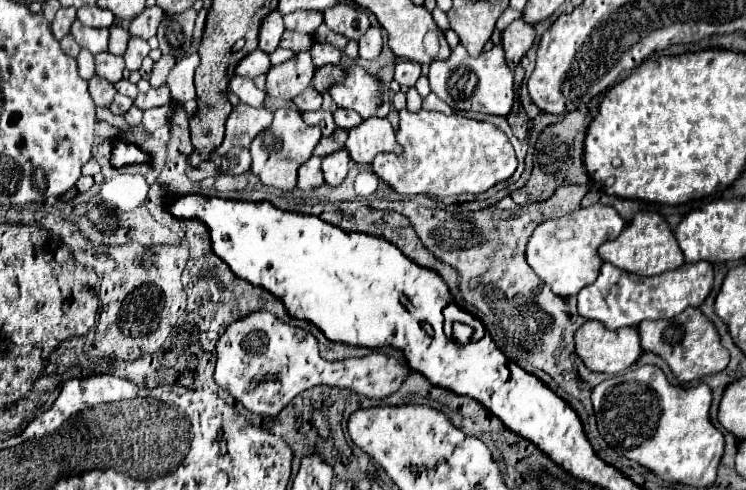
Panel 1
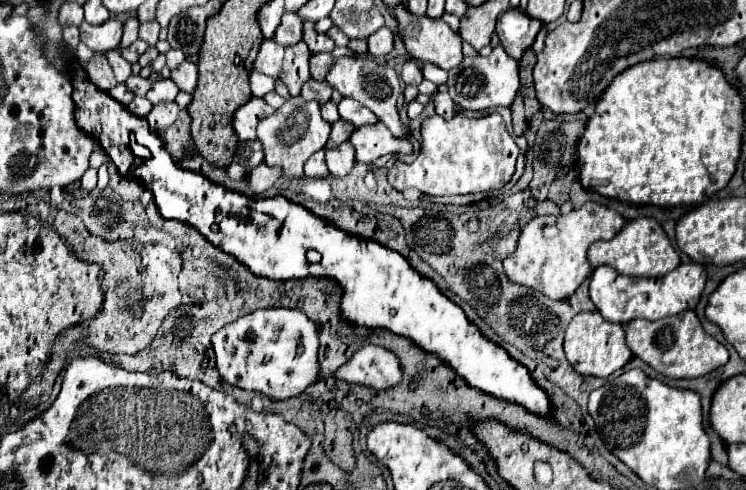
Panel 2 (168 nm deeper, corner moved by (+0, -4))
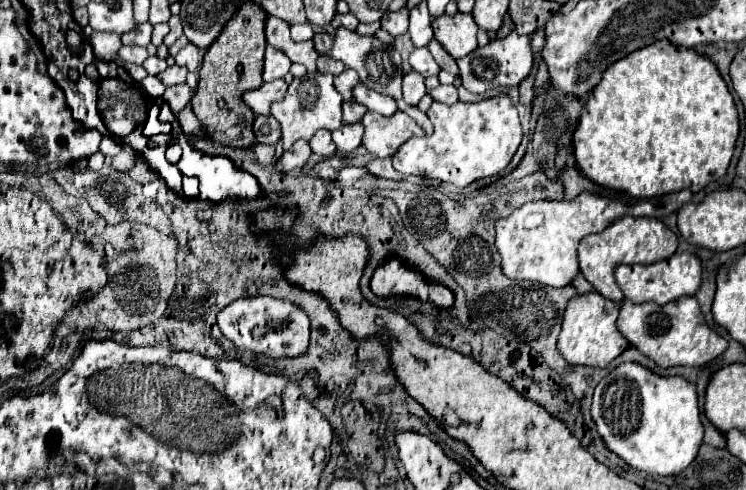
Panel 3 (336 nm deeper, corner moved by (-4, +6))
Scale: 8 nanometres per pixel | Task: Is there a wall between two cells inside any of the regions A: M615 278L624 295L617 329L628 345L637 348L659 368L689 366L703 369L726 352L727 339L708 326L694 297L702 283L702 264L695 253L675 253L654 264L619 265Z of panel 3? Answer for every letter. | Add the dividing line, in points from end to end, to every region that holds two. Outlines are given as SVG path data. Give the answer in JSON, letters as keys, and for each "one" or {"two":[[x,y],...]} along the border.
{"A":{"two":[[693,296],[677,297],[667,303],[624,299]]}}

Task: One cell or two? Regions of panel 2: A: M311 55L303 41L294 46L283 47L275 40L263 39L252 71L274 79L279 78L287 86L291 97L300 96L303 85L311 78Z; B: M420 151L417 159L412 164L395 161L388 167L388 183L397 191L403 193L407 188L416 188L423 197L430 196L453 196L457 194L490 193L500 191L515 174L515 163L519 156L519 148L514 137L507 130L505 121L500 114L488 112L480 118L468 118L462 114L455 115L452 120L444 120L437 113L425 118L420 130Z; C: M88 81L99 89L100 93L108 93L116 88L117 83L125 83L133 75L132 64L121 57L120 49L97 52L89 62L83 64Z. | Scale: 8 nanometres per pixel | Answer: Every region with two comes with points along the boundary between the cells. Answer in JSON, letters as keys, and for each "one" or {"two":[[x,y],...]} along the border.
{"A":{"two":[[284,47],[282,62],[279,77]]},"B":"one","C":{"two":[[105,53],[104,55],[110,66],[111,73],[118,82]]}}

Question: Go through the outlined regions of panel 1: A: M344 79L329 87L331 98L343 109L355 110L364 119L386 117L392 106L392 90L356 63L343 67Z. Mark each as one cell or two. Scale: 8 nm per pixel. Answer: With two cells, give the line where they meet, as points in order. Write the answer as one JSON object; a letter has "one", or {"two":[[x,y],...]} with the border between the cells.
{"A":"one"}

